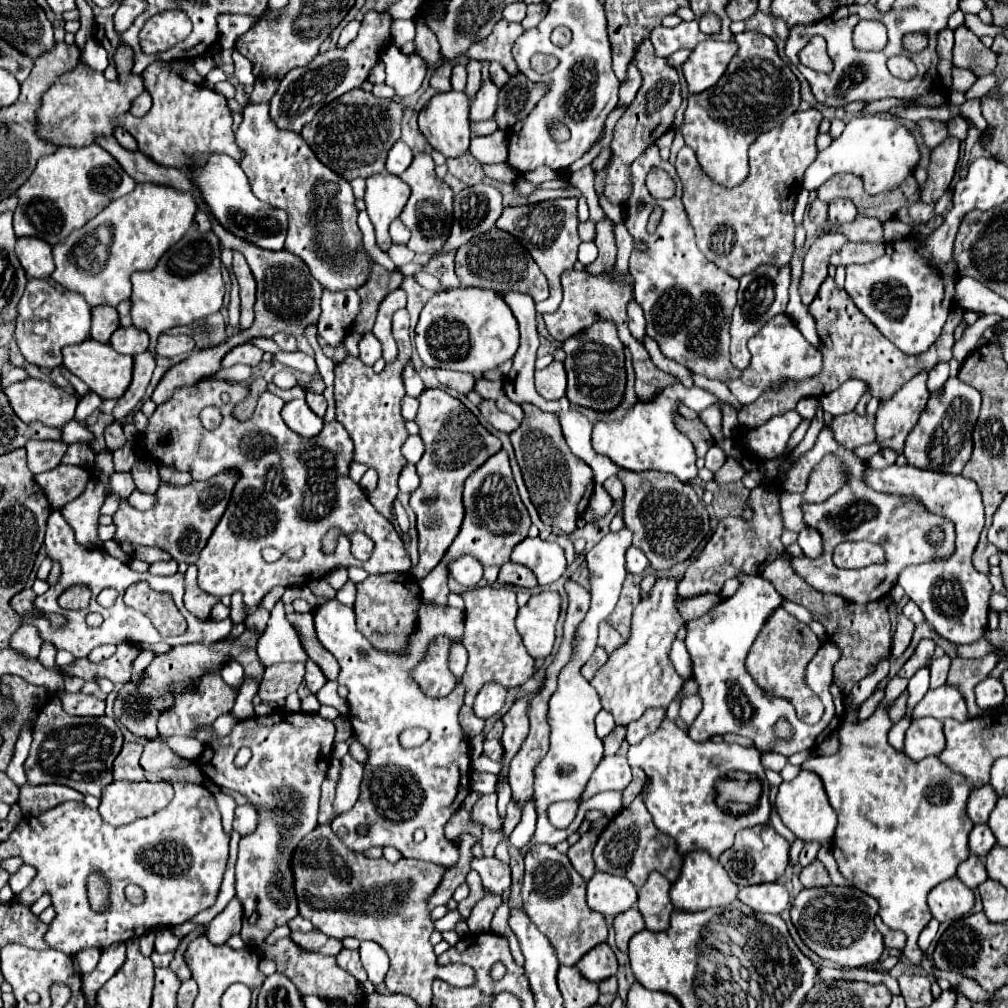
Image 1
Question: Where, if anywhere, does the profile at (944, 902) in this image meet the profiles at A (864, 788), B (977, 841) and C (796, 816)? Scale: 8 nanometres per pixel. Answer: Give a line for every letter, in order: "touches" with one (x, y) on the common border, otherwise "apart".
A: touches (933, 888)
B: apart
C: apart

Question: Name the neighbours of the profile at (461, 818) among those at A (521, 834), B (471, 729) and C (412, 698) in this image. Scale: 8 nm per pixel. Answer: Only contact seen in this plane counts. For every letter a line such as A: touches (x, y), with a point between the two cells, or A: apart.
A: apart
B: apart
C: touches (446, 822)

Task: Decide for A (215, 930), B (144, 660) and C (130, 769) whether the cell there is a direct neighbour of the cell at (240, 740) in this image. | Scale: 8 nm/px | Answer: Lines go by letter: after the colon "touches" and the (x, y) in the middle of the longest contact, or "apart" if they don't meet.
A: touches (243, 912)
B: apart
C: apart

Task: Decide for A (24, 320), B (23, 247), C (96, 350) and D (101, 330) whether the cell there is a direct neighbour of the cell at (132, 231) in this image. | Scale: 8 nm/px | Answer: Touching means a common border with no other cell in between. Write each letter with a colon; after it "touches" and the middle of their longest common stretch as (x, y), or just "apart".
A: touches (70, 291)
B: touches (53, 261)
C: apart
D: touches (104, 304)

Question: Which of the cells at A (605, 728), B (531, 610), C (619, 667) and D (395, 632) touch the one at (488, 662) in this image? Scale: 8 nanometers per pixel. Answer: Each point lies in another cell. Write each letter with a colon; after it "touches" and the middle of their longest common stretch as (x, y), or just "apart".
A: apart
B: touches (521, 637)
C: apart
D: apart

